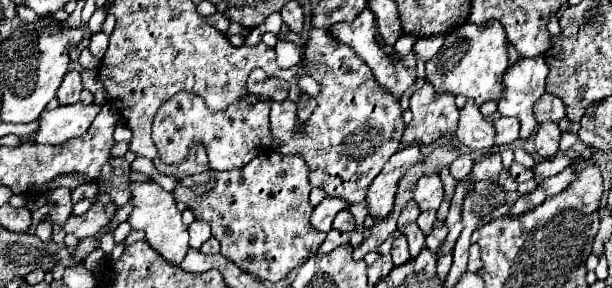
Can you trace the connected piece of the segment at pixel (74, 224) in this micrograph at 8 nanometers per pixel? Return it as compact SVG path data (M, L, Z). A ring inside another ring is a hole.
M94 203L88 213L84 215L70 215L66 219L66 223L62 225L62 231L68 235L76 235L78 239L84 237L92 237L94 233L98 233L102 227L106 227L110 223L110 219L114 217L118 207L114 207L114 203L110 203L110 207L102 207L102 203Z

